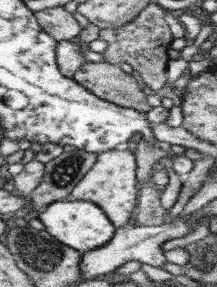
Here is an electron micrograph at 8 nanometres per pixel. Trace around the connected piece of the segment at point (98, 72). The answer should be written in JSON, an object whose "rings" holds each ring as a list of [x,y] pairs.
{"rings":[[[88,62],[76,72],[74,80],[108,102],[143,113],[153,109],[148,104],[148,94],[140,88],[140,82],[119,65]]]}

